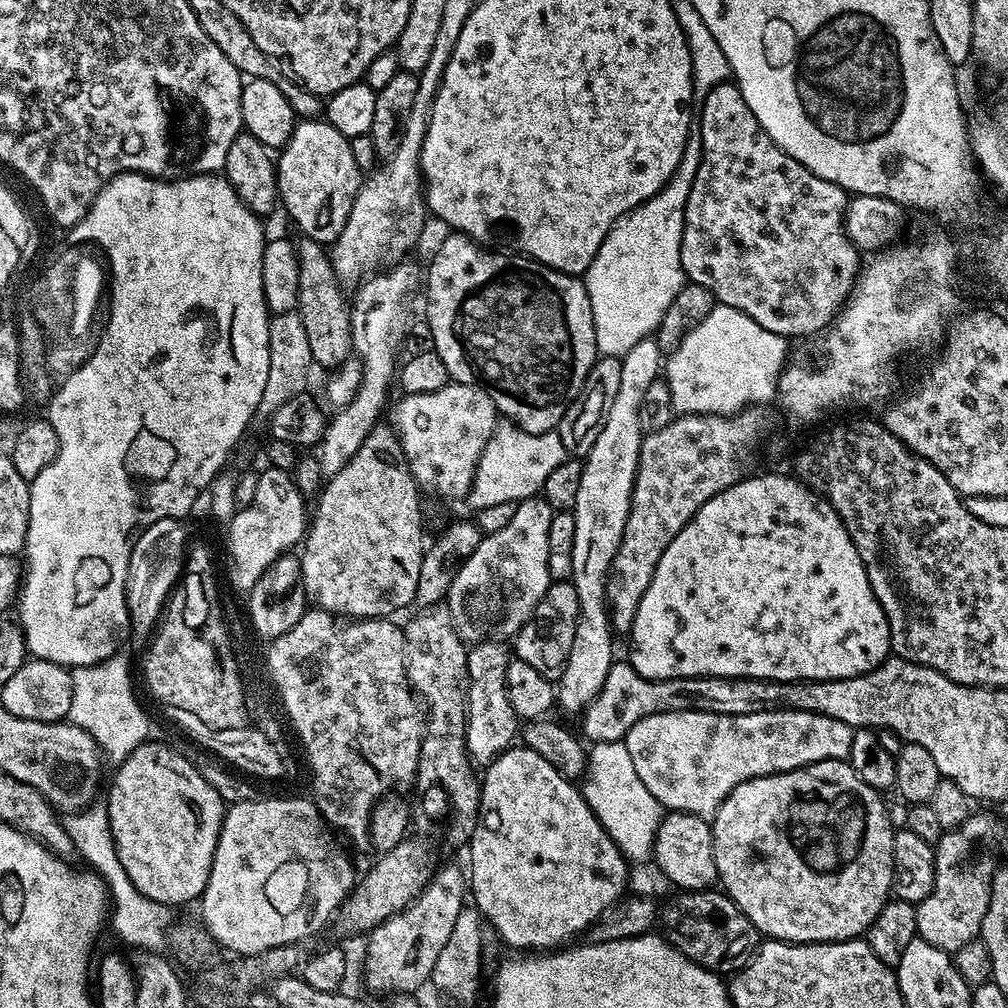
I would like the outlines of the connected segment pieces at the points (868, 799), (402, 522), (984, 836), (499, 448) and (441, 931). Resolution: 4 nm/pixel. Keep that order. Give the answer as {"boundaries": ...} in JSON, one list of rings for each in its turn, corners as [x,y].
{"boundaries":[[[[823,760],[795,768],[789,772],[776,772],[773,776],[759,776],[742,782],[720,804],[720,809],[711,817],[714,838],[714,866],[718,884],[730,899],[746,914],[746,918],[765,937],[786,940],[790,944],[831,944],[838,940],[855,940],[863,937],[878,918],[878,910],[888,903],[892,891],[892,837],[894,829],[888,821],[888,809],[880,801],[881,793],[866,786],[858,778],[847,760]]],[[[388,426],[373,428],[366,442],[358,446],[358,454],[335,469],[319,493],[320,505],[314,508],[300,556],[304,594],[309,601],[324,612],[353,620],[388,618],[399,608],[411,605],[416,599],[418,570],[422,570],[426,551],[420,496],[421,489],[412,476],[395,431]]],[[[988,812],[970,814],[956,828],[949,828],[934,845],[934,884],[930,894],[922,903],[916,905],[916,935],[919,939],[930,942],[930,946],[938,946],[942,951],[955,954],[966,942],[977,939],[980,927],[991,896],[991,882],[997,869],[998,861],[992,853],[992,844],[1000,836],[1000,820]]],[[[511,422],[499,423],[479,458],[466,504],[469,504],[472,510],[479,510],[501,502],[531,499],[543,489],[550,470],[554,470],[567,456],[559,431],[534,435]]],[[[441,867],[412,903],[373,932],[367,933],[368,949],[364,952],[364,984],[372,992],[416,994],[432,978],[434,962],[442,946],[450,942],[454,922],[466,907],[466,876],[456,868]]]]}

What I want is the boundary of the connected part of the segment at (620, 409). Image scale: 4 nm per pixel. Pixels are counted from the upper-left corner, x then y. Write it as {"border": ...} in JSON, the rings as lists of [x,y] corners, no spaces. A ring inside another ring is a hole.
{"border":[[[655,338],[638,342],[620,361],[622,382],[618,394],[604,419],[594,446],[583,457],[582,483],[578,486],[578,502],[570,510],[574,518],[574,554],[570,582],[578,590],[578,626],[574,630],[574,643],[570,645],[570,658],[566,658],[564,669],[555,681],[556,704],[564,712],[583,713],[584,707],[602,690],[614,662],[612,639],[614,633],[610,623],[606,582],[614,554],[626,528],[630,512],[634,478],[638,470],[640,444],[645,434],[638,426],[638,406],[646,386],[658,379],[662,372],[662,350]]]}

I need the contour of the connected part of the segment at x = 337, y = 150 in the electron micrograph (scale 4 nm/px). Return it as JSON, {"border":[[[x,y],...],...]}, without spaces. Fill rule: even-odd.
{"border":[[[304,118],[295,125],[280,154],[276,170],[279,203],[307,239],[331,245],[342,234],[362,183],[362,169],[354,158],[350,140],[327,119]]]}

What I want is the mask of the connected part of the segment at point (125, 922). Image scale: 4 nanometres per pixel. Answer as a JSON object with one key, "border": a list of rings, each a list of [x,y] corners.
{"border":[[[93,802],[79,814],[65,815],[62,823],[66,834],[70,834],[73,849],[78,856],[80,852],[81,858],[88,863],[85,865],[100,877],[100,881],[108,889],[110,928],[112,924],[117,936],[122,941],[133,944],[133,949],[160,952],[162,941],[174,920],[173,909],[169,905],[146,898],[146,894],[142,894],[142,890],[138,890],[138,886],[130,882],[130,874],[126,874],[122,861],[118,859],[118,850],[114,846],[114,834],[110,830],[107,807],[103,803]]]}

